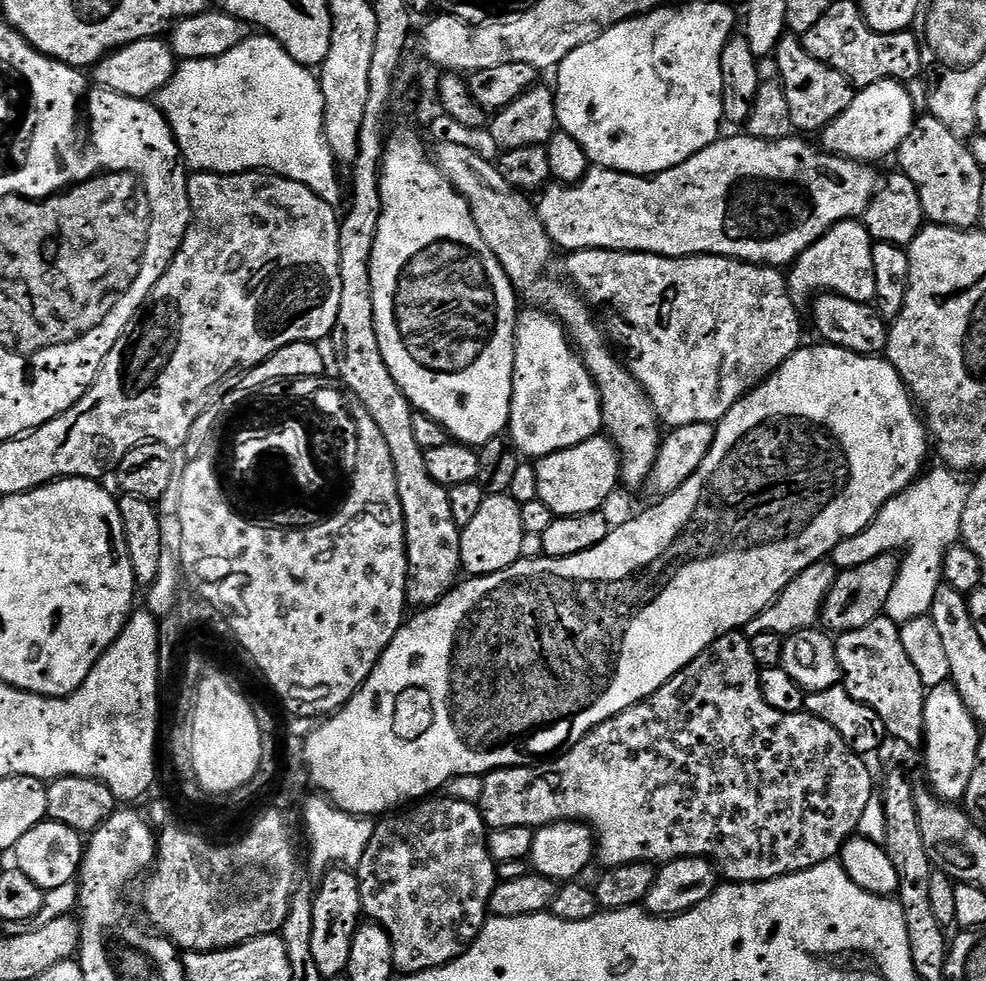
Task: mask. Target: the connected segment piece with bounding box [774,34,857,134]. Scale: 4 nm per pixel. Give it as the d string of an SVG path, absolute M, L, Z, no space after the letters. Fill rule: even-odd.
M785 35L778 42L774 59L780 71L778 79L784 85L786 103L790 106L790 122L797 133L819 133L830 122L834 122L834 118L841 116L856 96L857 89L853 84L838 70L806 54L803 43L795 35Z

